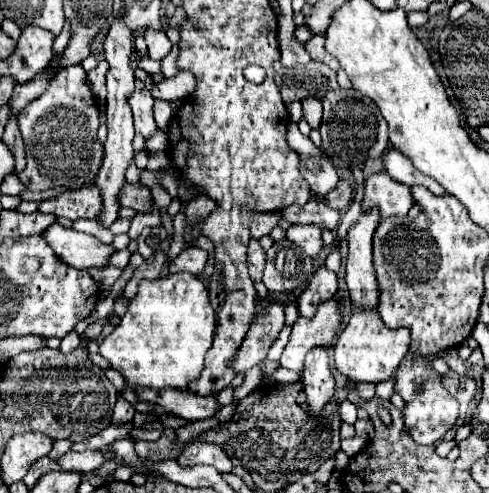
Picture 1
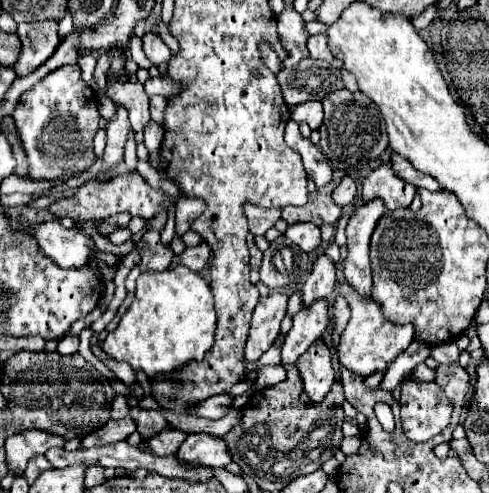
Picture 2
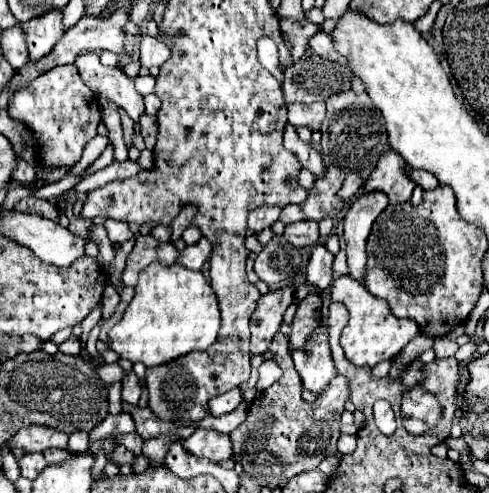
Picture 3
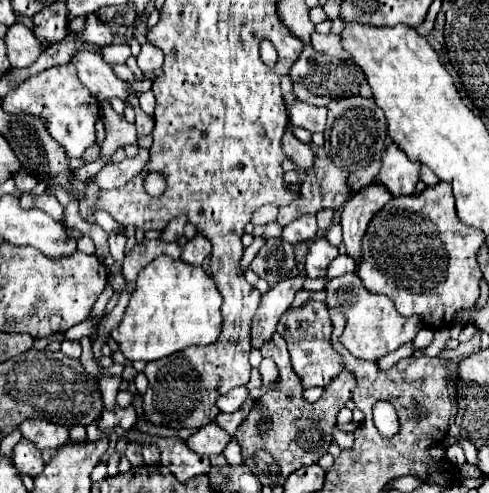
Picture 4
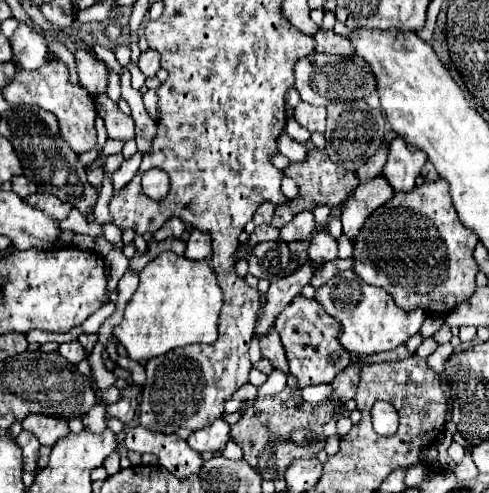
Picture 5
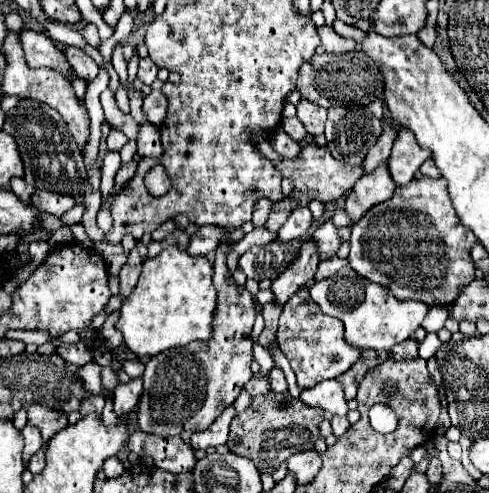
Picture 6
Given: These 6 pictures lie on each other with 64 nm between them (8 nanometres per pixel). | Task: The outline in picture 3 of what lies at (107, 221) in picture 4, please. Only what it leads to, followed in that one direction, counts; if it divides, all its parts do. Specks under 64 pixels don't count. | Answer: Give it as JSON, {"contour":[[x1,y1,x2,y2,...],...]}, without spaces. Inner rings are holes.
{"contour":[[108,220,106,230,108,230,110,242,114,242,114,244,122,244,122,242,126,242,126,240,130,240,134,236,124,222,116,222,116,220]]}

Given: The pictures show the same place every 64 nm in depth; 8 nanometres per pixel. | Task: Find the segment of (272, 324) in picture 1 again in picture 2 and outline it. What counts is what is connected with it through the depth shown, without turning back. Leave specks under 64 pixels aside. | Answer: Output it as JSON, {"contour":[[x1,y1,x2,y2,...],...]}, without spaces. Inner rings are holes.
{"contour":[[270,294,260,298,250,322,250,334,244,348,244,364,256,362,276,342,280,334,280,322,286,314,286,302,288,296,284,294]]}

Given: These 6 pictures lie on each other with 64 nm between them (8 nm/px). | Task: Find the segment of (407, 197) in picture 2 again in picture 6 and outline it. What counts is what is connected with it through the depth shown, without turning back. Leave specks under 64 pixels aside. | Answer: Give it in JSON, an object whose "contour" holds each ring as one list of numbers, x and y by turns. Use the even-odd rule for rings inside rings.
{"contour":[[400,128,398,130,398,136,394,140,394,146,392,146,392,154,388,158,388,172,394,180,396,186,404,186,408,184,416,170,428,160,428,150,422,150,412,132]]}

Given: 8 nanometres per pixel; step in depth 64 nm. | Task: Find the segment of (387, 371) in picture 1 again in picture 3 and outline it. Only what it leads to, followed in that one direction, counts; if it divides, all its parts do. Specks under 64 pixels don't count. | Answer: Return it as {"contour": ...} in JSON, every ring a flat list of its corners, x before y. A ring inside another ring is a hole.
{"contour":[[340,276,330,286,330,298,334,302,342,302,350,312,350,322,342,330,340,346,344,348,344,356,354,366,374,368,382,360,394,358,418,332,418,324,412,320,400,320,392,316,388,304,376,296,372,296,360,282,350,276]]}

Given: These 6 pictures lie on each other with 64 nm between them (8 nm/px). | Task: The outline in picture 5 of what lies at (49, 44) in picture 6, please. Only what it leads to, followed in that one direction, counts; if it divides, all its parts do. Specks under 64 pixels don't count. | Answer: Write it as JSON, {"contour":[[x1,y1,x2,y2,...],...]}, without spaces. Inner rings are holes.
{"contour":[[20,24,12,38,10,38,10,46,12,46,12,62,20,64,20,68,28,68,28,70,38,70,40,66,44,66,48,62,48,48,42,36,38,36,36,32,32,32,26,24]]}

